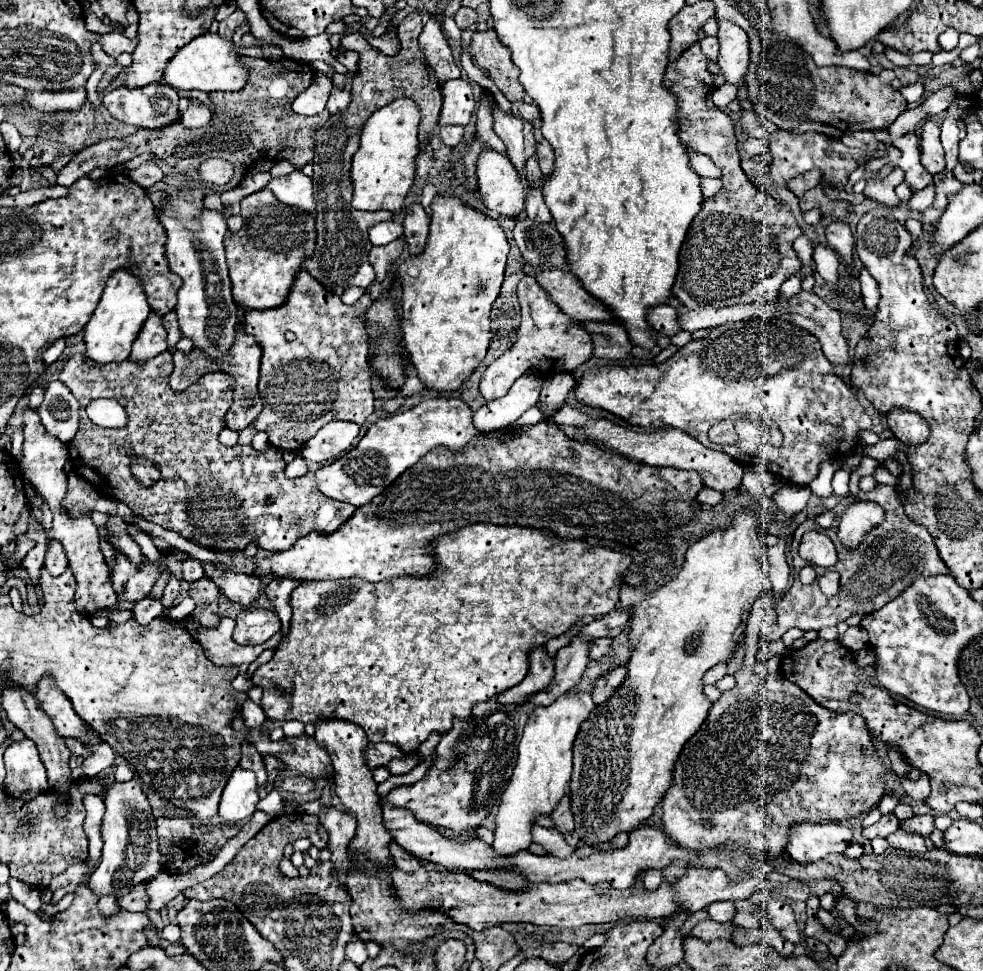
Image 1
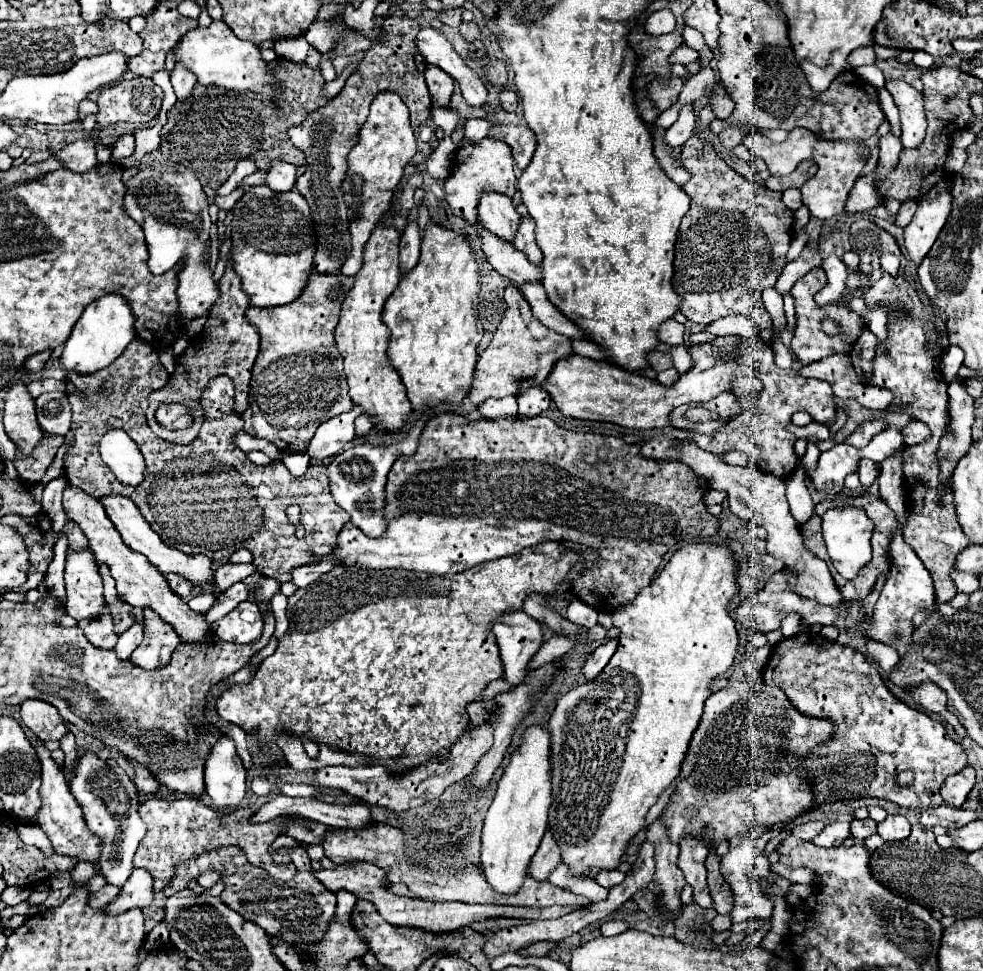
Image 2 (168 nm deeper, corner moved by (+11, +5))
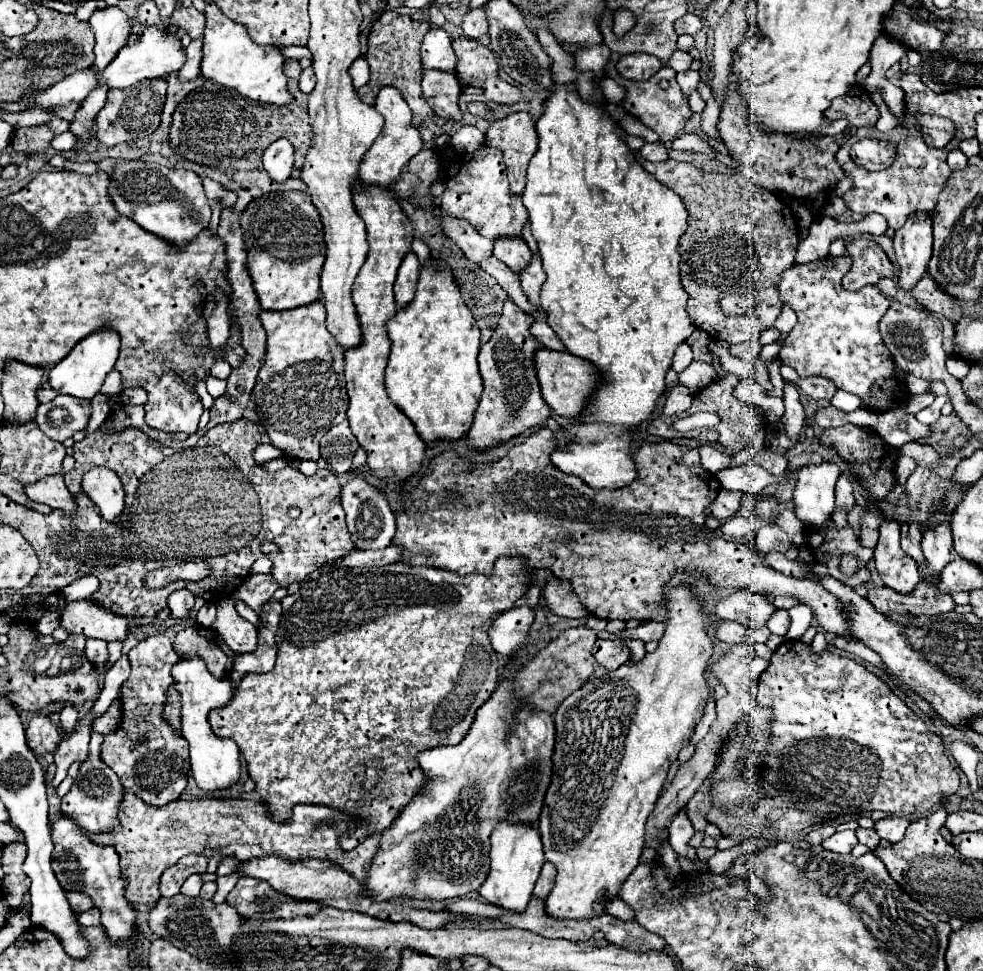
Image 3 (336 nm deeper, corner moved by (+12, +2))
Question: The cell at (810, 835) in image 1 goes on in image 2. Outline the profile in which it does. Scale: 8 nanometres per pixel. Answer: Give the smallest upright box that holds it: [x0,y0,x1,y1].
[813,823,851,847]

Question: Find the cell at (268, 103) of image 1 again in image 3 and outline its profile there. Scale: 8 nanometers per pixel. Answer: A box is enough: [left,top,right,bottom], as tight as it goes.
[168,60,314,170]

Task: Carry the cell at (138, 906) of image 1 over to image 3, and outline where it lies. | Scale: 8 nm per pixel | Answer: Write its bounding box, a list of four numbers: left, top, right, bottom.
[68,892,94,914]

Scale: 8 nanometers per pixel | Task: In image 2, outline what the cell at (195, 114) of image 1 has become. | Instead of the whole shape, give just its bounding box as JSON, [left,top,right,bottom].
[171,63,197,101]

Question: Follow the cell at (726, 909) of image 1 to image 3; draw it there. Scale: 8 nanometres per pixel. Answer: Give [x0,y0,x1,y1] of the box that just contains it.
[668,812,698,862]

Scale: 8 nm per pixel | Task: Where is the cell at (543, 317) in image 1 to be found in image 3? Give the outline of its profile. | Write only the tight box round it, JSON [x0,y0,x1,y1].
[468,300,550,450]

